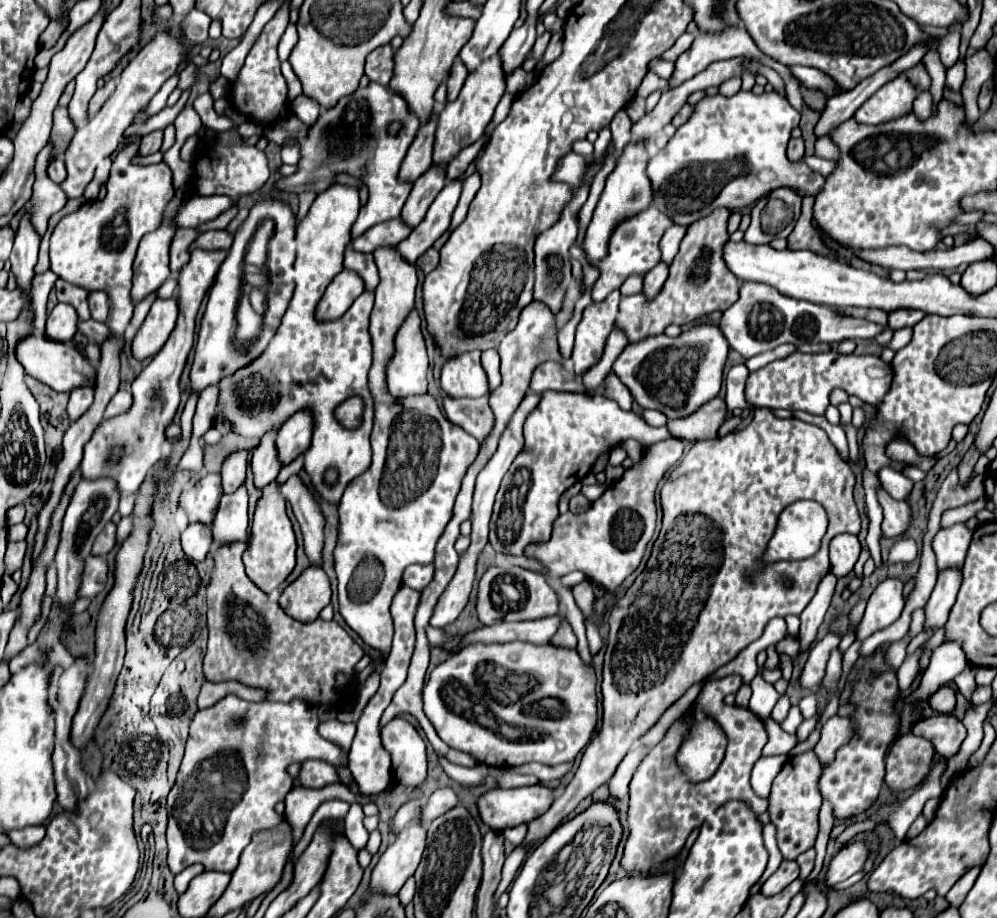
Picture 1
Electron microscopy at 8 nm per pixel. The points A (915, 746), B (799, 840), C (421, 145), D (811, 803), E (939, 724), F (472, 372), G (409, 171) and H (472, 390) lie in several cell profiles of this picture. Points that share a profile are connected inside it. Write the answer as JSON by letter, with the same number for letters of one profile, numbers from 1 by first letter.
{"A":1,"B":2,"C":3,"D":2,"E":4,"F":5,"G":3,"H":5}

